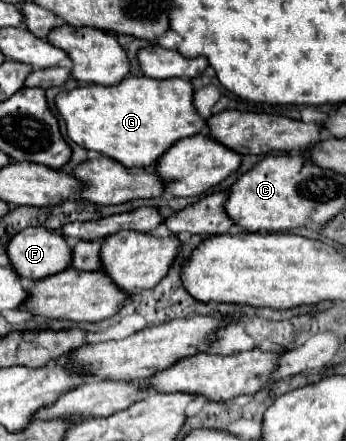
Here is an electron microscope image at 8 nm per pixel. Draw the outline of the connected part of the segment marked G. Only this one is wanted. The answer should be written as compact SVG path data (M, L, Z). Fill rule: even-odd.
M127 76L117 86L79 86L57 96L57 110L65 118L67 134L75 144L101 152L127 168L153 168L165 150L169 150L177 140L201 134L207 126L207 120L201 118L193 106L193 84L185 78L153 80L149 76Z

